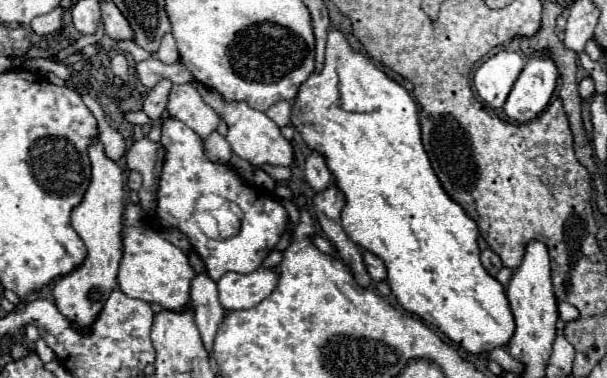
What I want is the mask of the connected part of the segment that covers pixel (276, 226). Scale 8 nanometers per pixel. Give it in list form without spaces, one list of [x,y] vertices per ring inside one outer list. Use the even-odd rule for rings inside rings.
[[[166,117],[162,121],[160,145],[166,149],[166,155],[164,155],[164,167],[162,167],[160,185],[158,185],[158,215],[156,215],[158,219],[156,219],[156,225],[180,229],[190,239],[190,245],[200,255],[200,259],[206,265],[206,271],[208,271],[210,279],[214,279],[214,281],[218,281],[228,271],[252,273],[254,269],[258,269],[262,265],[264,257],[276,247],[282,233],[286,231],[286,225],[288,225],[286,209],[270,193],[260,191],[258,187],[244,185],[234,169],[230,169],[226,165],[212,163],[206,155],[202,155],[202,139],[200,139],[198,133],[194,133],[190,127],[186,127],[186,123],[182,123],[178,119],[172,119],[172,117]],[[224,201],[236,203],[238,211],[240,211],[240,231],[230,239],[220,239],[218,221],[212,215],[212,211],[222,207]]]

